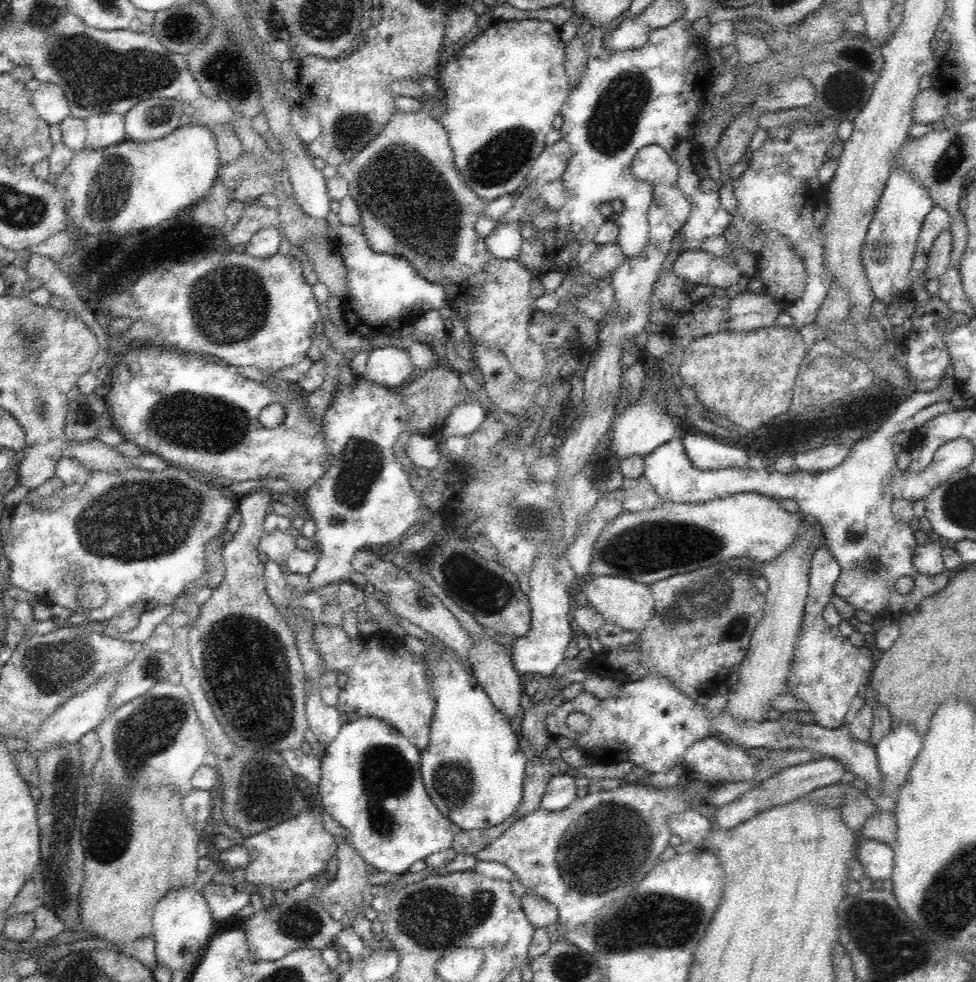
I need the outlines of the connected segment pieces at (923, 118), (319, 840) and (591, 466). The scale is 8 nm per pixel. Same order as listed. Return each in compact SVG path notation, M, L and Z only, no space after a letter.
M937 88L920 89L912 100L912 120L927 125L943 120L947 104L948 97Z
M308 808L272 828L246 837L243 842L250 856L245 882L256 886L264 884L274 892L286 892L326 872L328 863L337 852L338 839L324 827L322 813Z
M610 431L600 440L588 462L581 468L581 471L593 480L598 496L620 489L625 477L621 460L611 450L609 435Z

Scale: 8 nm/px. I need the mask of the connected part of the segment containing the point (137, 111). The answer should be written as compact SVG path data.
M176 99L141 100L124 115L125 140L148 142L164 138L180 128L180 118L188 110Z

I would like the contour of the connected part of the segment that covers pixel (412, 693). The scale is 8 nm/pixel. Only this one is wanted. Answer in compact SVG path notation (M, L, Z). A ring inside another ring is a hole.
M315 624L313 637L320 654L322 671L338 670L348 677L336 704L341 713L355 712L358 717L385 720L417 749L424 750L428 746L436 699L432 692L426 653L420 656L411 654L399 636L380 628L370 636L359 634L358 638L352 639L340 624Z

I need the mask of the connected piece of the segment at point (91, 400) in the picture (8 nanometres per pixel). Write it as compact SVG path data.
M80 395L69 402L65 427L65 438L69 442L88 442L97 439L103 430L113 429L111 410L106 398Z

